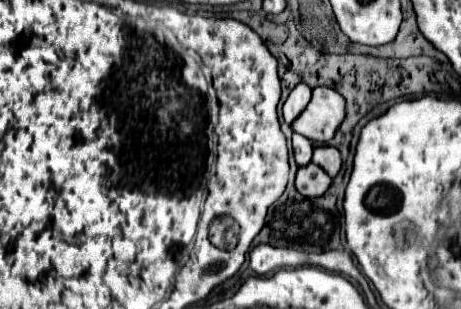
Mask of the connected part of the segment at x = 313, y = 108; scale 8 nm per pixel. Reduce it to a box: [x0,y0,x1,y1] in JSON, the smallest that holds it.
[293,87,345,143]

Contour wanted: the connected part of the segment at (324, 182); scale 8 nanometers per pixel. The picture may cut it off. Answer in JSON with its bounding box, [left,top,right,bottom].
[295,163,331,197]

